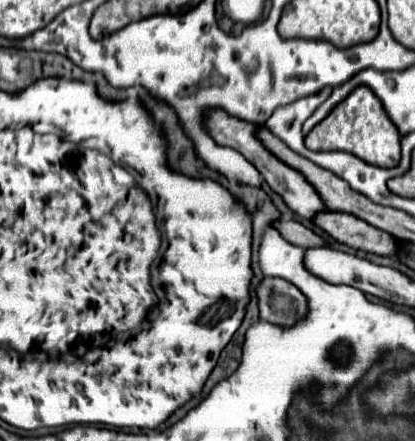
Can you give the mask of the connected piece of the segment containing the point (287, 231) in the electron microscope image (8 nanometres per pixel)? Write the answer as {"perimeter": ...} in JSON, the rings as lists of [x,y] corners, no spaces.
{"perimeter":[[[287,219],[277,221],[275,229],[277,229],[287,241],[291,241],[291,243],[303,247],[303,249],[315,249],[315,247],[325,247],[325,245],[327,245],[327,241],[325,241],[321,235],[313,233],[311,229],[303,227],[303,225],[297,223],[297,221],[287,221]]]}

